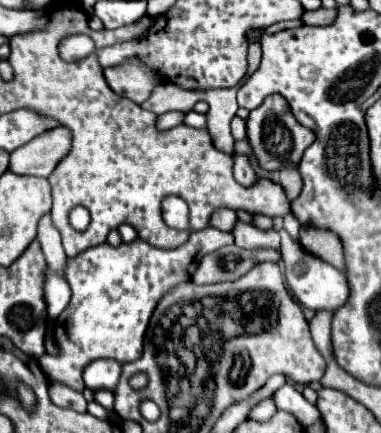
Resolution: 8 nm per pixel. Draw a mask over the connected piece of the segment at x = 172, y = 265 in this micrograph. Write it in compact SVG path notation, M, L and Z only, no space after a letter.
M206 227L192 233L190 239L176 249L156 249L146 241L136 239L118 247L102 243L86 249L74 259L68 259L66 281L72 287L72 299L66 311L62 311L56 319L54 327L54 339L60 345L60 355L54 359L40 359L40 367L46 377L80 391L82 369L90 361L136 361L142 355L144 333L158 301L176 285L190 281L206 253L232 243L232 233Z

